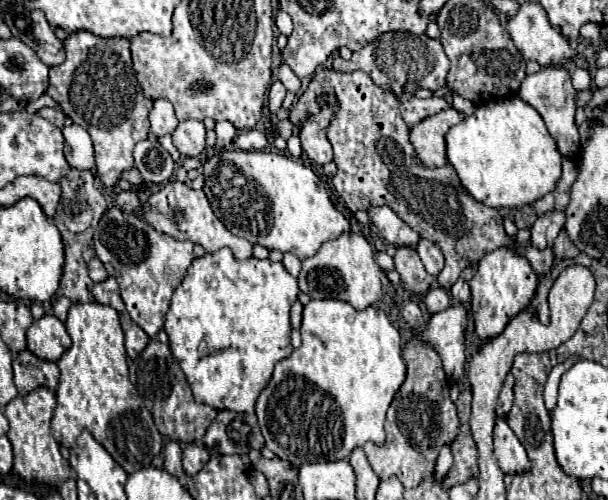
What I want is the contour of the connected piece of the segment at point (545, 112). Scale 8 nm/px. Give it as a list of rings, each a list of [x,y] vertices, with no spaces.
[[[550,65],[550,67],[542,67],[538,73],[534,75],[528,75],[524,81],[522,81],[522,87],[520,87],[520,99],[524,99],[526,103],[530,103],[544,119],[548,131],[552,133],[552,137],[556,137],[556,143],[558,143],[558,149],[564,157],[572,157],[576,155],[578,151],[578,127],[574,123],[574,113],[576,113],[576,89],[572,87],[572,81],[570,81],[570,75],[564,67],[556,67],[556,65]]]

